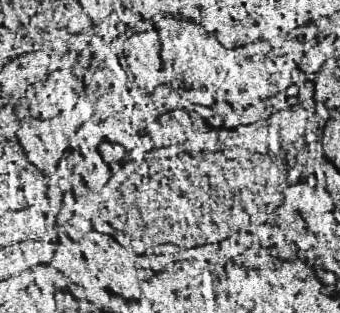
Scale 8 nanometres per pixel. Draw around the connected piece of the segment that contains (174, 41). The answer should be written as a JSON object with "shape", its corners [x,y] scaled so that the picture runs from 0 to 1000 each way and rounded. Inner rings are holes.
{"shape":[[[474,51],[456,77],[474,115],[474,256],[562,332],[621,345],[638,326],[662,326],[691,351],[756,332],[838,294],[879,249],[874,179],[791,185],[797,157],[779,141],[726,141],[709,153],[662,153],[626,109],[574,70]],[[768,185],[768,192],[750,192]]]}

